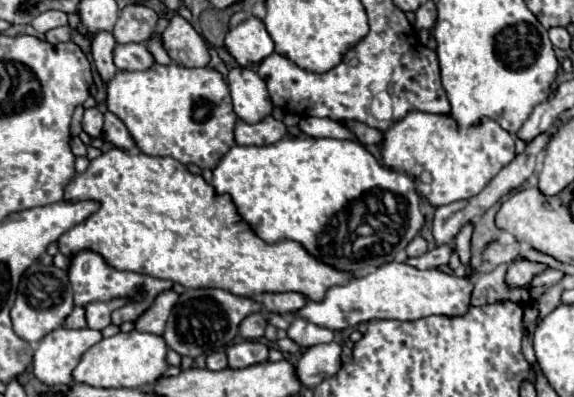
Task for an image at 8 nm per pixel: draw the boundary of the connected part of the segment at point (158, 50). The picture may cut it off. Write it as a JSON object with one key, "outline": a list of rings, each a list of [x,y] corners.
{"outline":[[[160,33],[154,35],[154,37],[150,37],[150,39],[146,41],[146,47],[148,47],[148,51],[152,53],[152,57],[154,57],[156,63],[170,65],[170,57],[168,57],[168,53],[166,53],[166,49],[164,49],[164,41],[162,41],[162,35],[160,35]]]}

